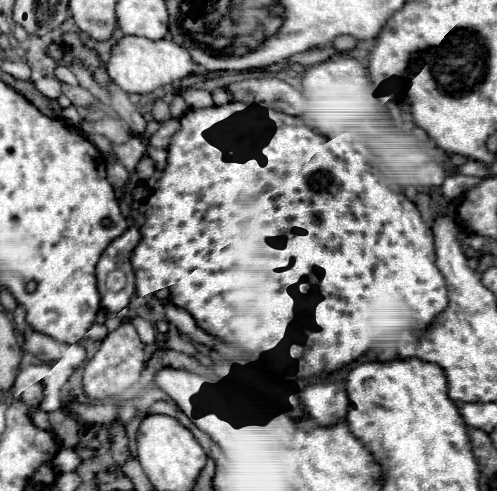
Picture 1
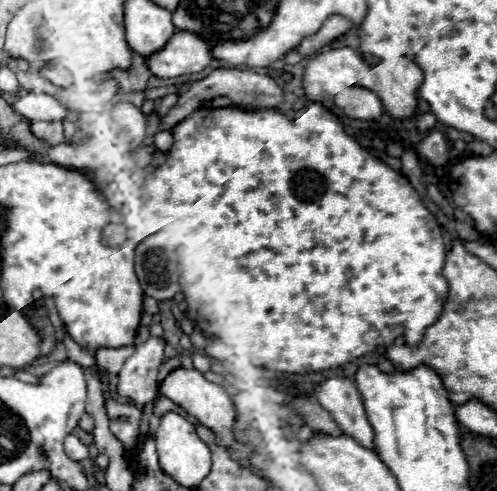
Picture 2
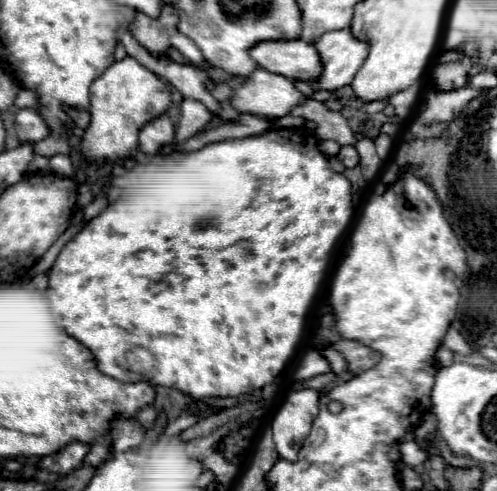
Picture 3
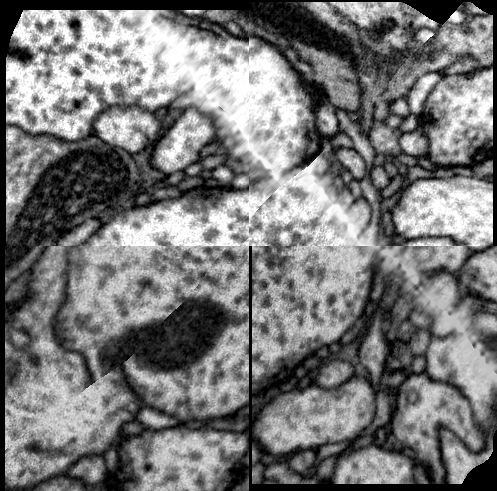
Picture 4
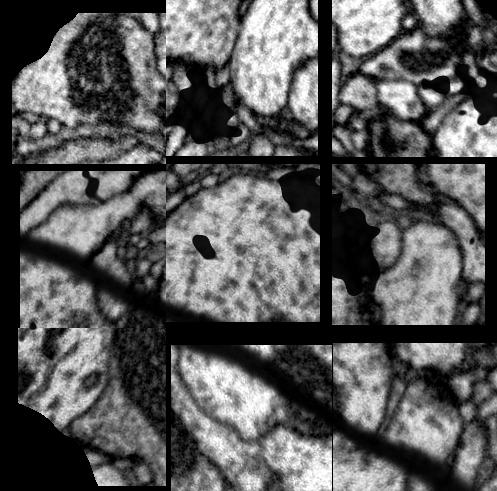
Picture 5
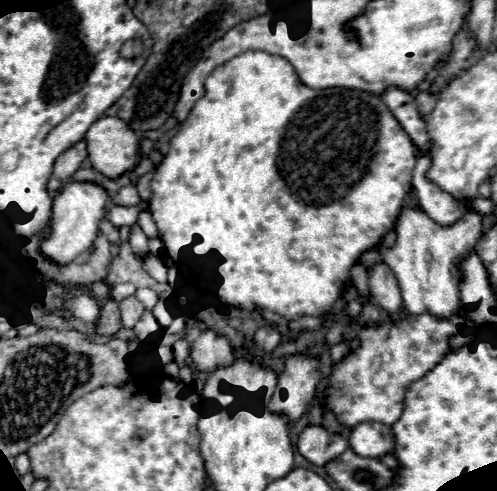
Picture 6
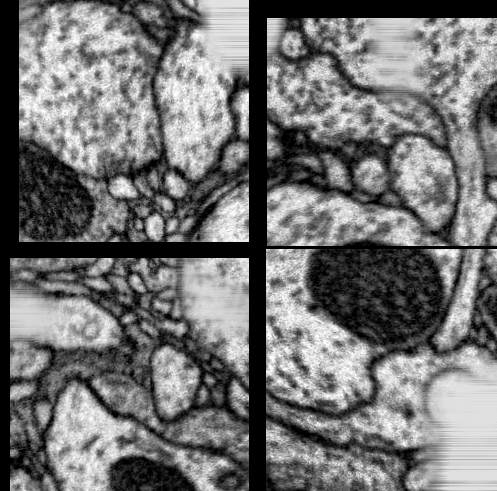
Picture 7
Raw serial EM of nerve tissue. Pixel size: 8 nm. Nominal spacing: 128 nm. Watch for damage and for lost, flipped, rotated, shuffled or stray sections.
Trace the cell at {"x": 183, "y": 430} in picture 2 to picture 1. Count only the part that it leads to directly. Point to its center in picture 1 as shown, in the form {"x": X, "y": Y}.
{"x": 170, "y": 452}

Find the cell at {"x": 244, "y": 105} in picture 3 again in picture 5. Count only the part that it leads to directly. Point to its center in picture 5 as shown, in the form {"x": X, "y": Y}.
{"x": 359, "y": 92}

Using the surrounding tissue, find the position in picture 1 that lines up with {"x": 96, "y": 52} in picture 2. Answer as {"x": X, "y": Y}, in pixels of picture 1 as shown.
{"x": 103, "y": 54}

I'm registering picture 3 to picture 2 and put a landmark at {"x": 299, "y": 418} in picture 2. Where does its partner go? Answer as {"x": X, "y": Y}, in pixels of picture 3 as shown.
{"x": 226, "y": 441}

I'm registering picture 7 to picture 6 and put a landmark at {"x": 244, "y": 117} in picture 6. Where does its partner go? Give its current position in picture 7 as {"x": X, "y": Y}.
{"x": 304, "y": 346}

